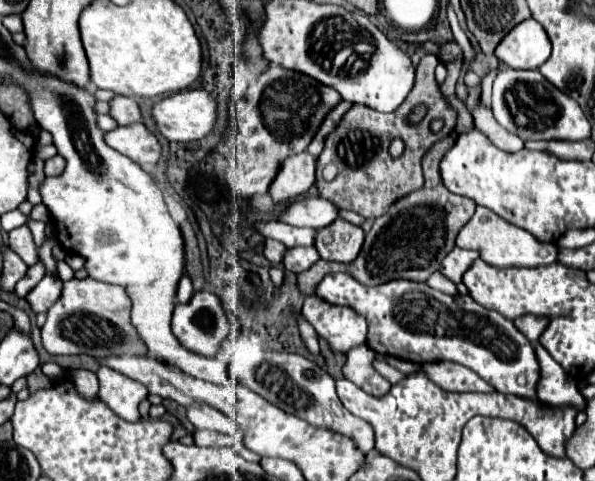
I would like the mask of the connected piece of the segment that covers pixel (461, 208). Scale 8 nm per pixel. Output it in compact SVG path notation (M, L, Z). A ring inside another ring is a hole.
M451 135L437 141L421 161L425 187L415 193L405 195L403 199L395 201L393 207L373 221L371 231L365 235L363 249L359 251L357 259L349 265L345 263L331 263L319 259L307 271L297 275L297 287L303 295L313 295L321 279L335 271L347 271L355 275L355 279L363 285L381 285L393 279L411 279L411 281L425 281L431 273L439 271L443 257L455 247L455 237L459 229L471 219L475 211L475 203L467 197L455 195L443 187L439 175L439 159L445 155L447 147L451 147L455 139Z

